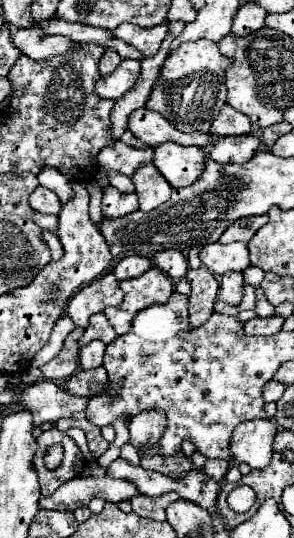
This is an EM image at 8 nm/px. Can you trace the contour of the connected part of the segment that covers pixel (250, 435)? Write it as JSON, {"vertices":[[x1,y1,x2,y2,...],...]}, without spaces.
{"vertices":[[248,420,234,428,230,452,236,462,246,462,250,468,266,468,272,460,272,442,278,428,272,420]]}

